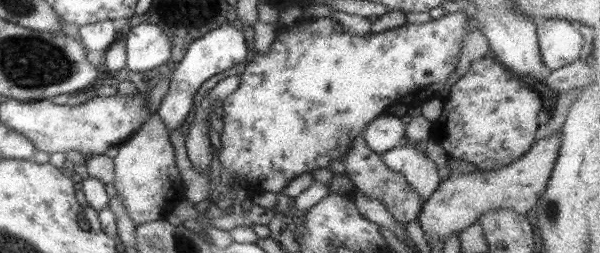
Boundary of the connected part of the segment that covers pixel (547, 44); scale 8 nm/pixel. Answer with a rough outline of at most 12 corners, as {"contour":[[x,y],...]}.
{"contour":[[541,20],[536,36],[549,71],[578,59],[573,22]]}

